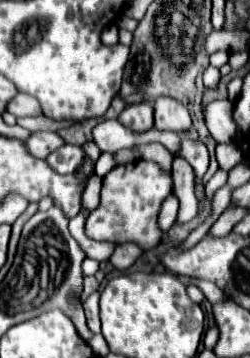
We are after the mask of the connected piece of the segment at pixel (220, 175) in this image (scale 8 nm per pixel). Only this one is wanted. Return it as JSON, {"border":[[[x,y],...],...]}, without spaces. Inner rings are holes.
{"border":[[[218,169],[214,176],[208,181],[205,187],[205,195],[209,201],[213,201],[213,194],[218,188],[224,186],[227,183],[228,172],[223,169]]]}

